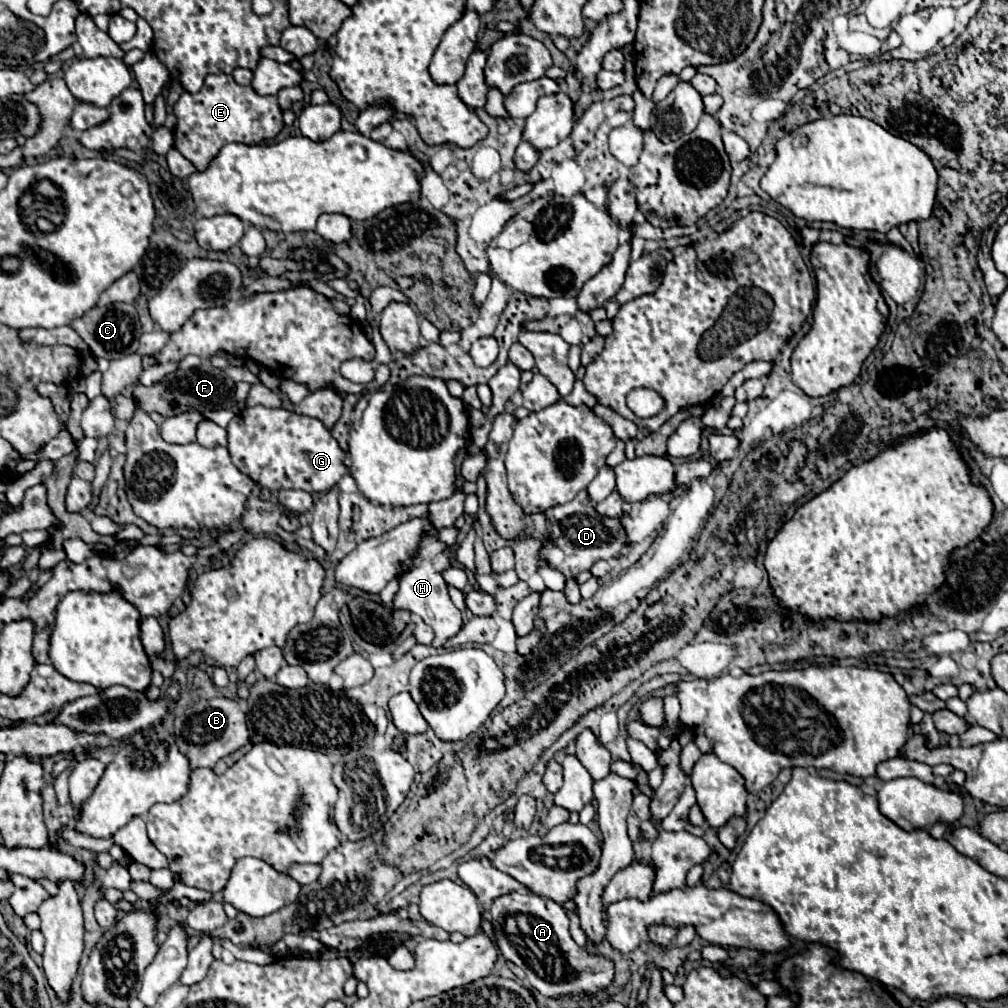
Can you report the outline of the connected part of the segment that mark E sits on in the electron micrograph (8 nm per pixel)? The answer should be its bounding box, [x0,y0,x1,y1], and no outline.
[174,74,282,170]

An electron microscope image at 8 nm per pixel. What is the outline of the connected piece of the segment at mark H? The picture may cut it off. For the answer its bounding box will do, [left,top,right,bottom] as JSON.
[394,536,462,648]

